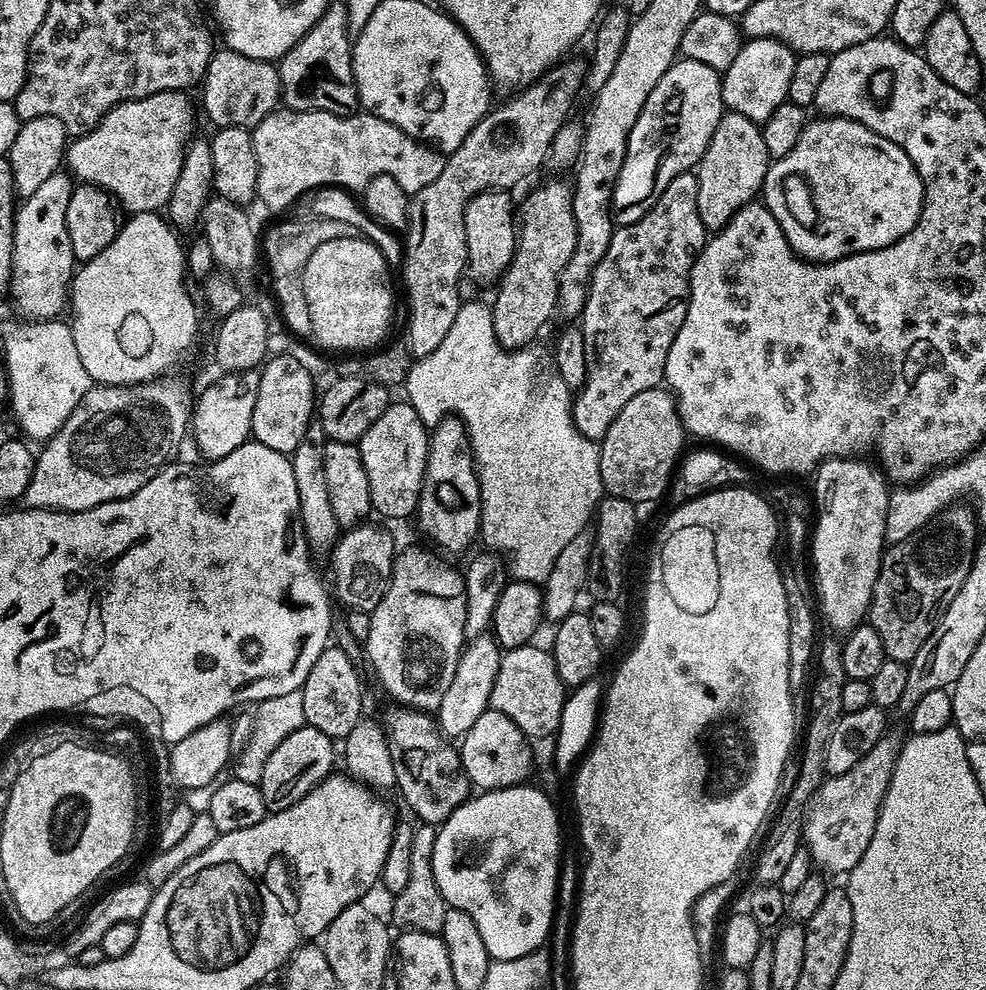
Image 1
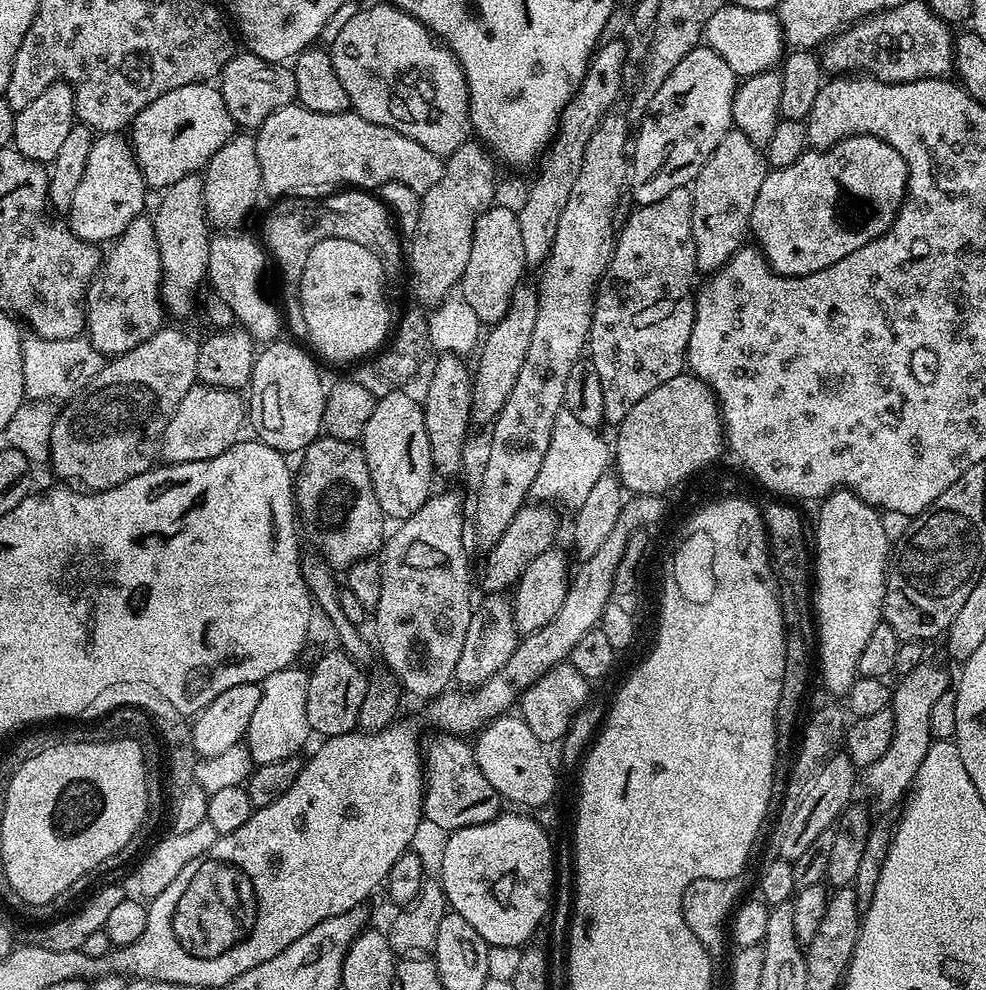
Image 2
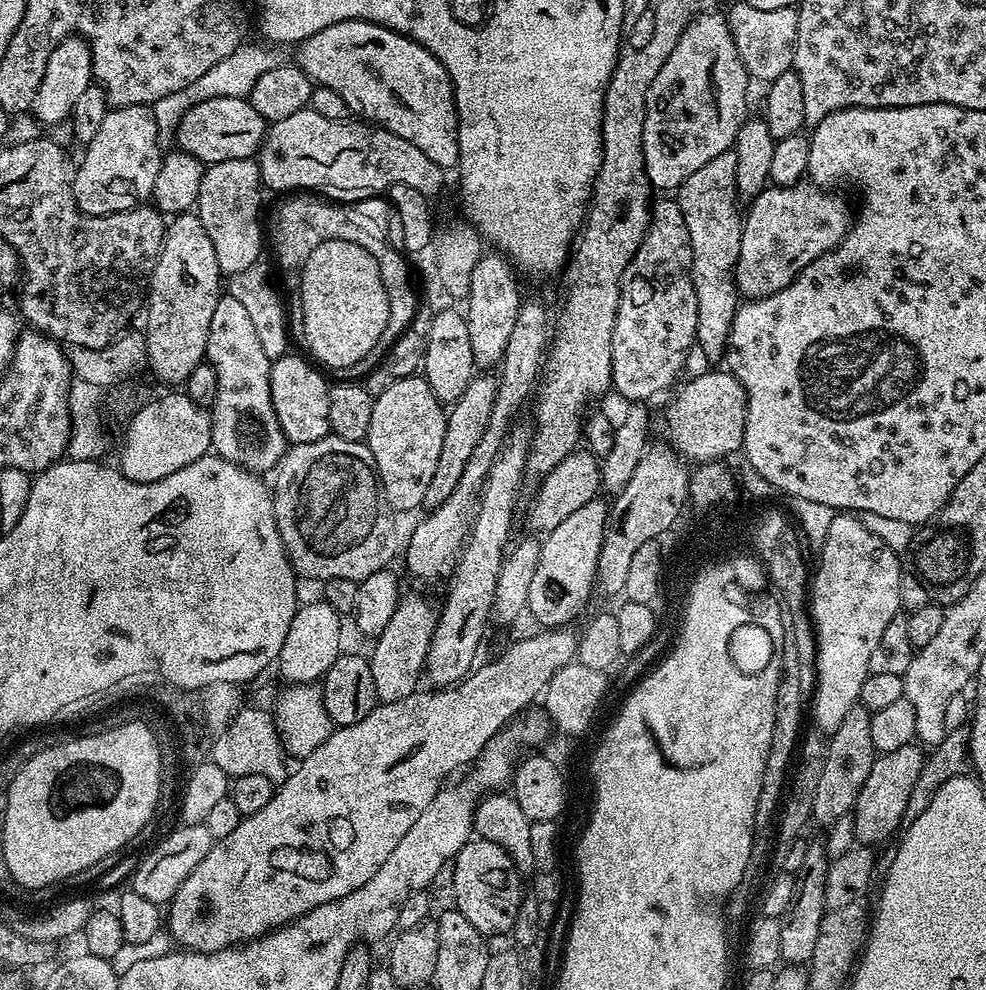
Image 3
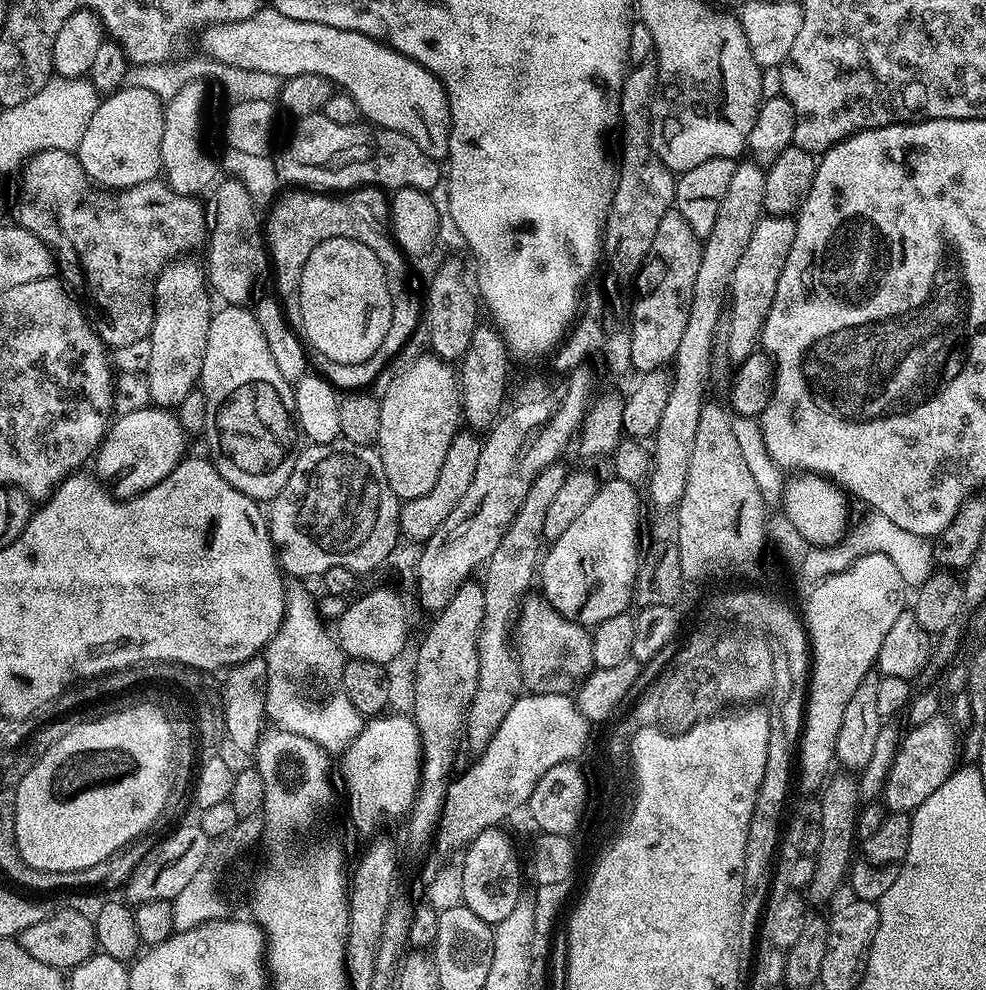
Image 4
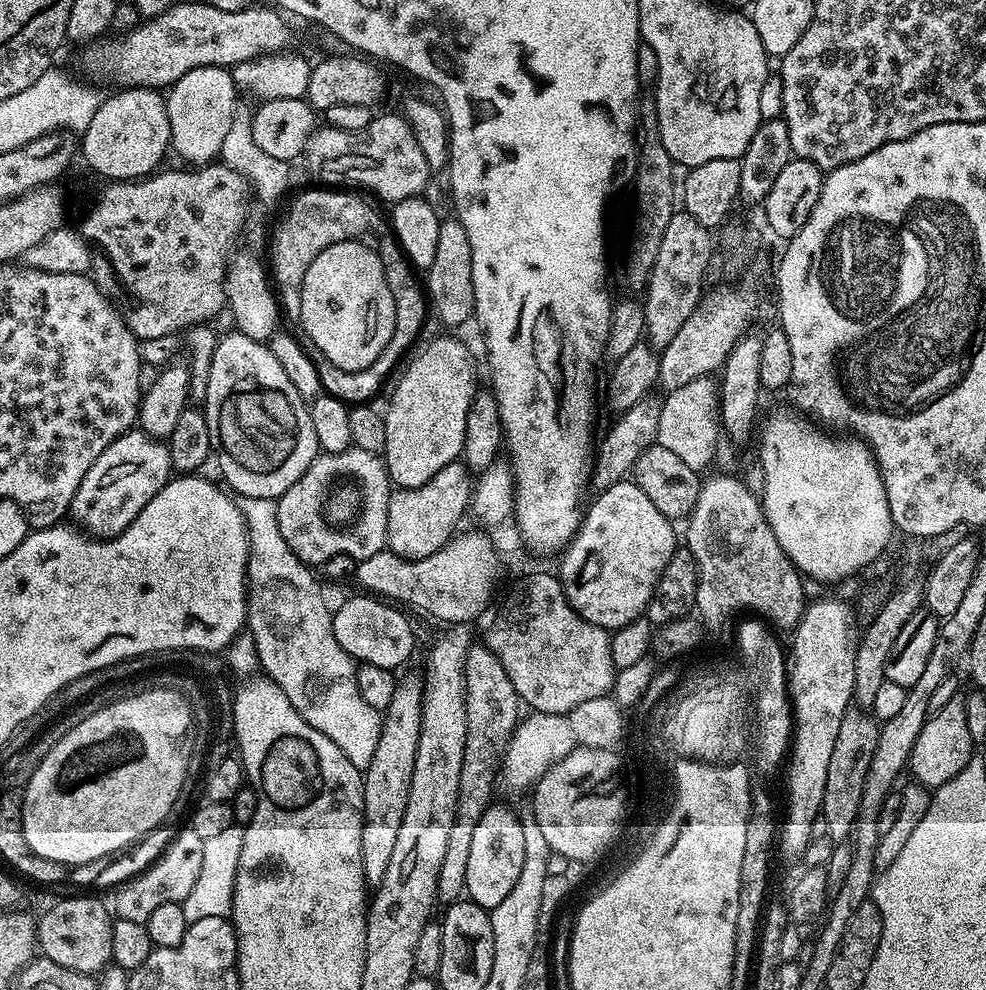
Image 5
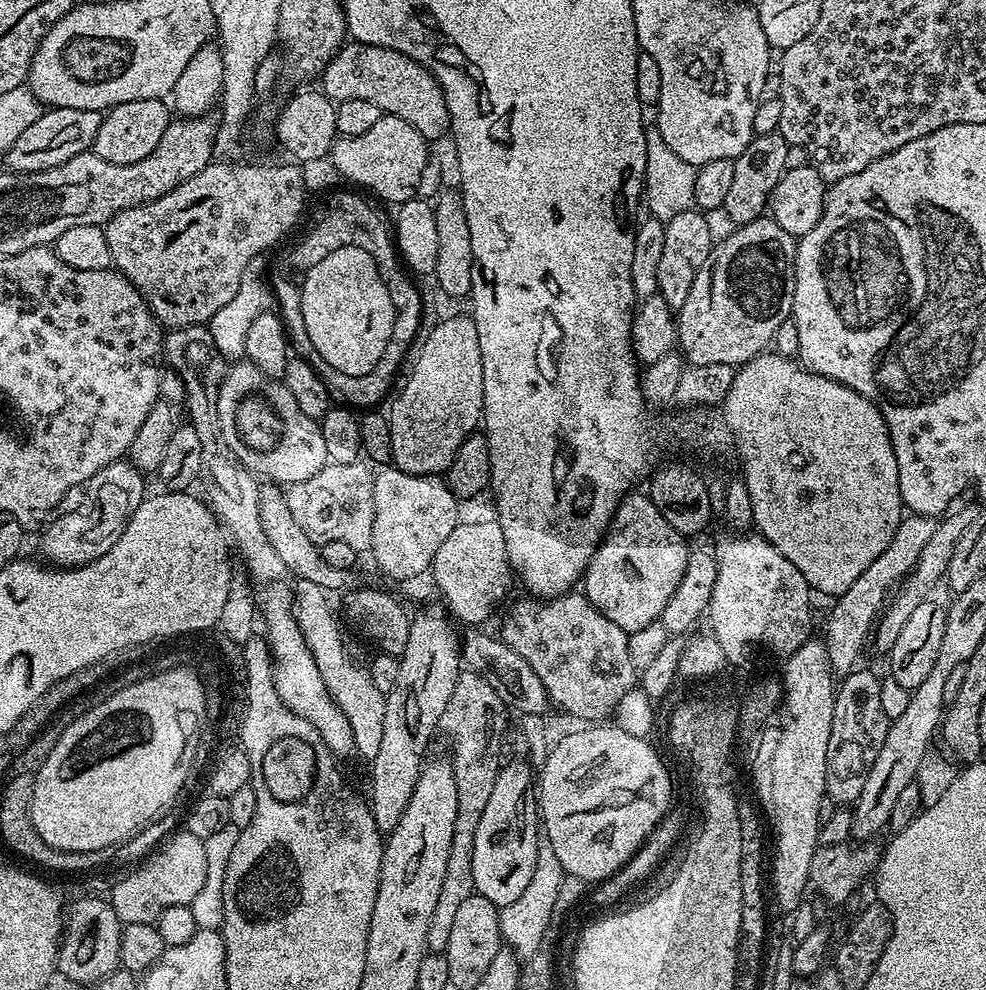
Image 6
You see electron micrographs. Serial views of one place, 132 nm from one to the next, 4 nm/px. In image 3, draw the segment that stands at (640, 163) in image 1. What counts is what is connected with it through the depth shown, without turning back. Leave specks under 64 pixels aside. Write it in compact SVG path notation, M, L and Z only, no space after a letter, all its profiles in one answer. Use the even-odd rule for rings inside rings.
M701 14L696 19L691 20L686 26L686 30L678 38L678 44L674 46L674 54L670 54L670 58L666 58L666 66L662 66L662 70L658 70L658 78L654 78L654 86L650 86L650 94L646 94L646 122L644 123L644 161L646 162L646 170L653 189L671 188L676 190L681 184L686 182L688 178L696 170L699 170L709 162L712 158L718 157L723 152L729 151L736 143L736 135L745 120L749 119L748 112L748 83L750 77L744 68L742 58L738 54L738 46L734 46L734 38L728 29L728 21L723 15L712 16L716 14Z

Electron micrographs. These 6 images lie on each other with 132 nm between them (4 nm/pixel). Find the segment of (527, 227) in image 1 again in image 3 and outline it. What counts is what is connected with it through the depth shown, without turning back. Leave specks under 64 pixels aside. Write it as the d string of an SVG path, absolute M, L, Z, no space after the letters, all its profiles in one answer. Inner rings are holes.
M492 374L473 375L472 381L462 390L456 403L447 409L448 421L446 434L442 437L442 450L438 453L438 467L430 478L430 487L426 489L426 498L423 502L425 509L437 508L450 494L454 494L454 486L458 486L462 478L462 470L466 470L466 462L470 462L470 454L478 447L482 434L489 425L490 412L494 407L497 377Z

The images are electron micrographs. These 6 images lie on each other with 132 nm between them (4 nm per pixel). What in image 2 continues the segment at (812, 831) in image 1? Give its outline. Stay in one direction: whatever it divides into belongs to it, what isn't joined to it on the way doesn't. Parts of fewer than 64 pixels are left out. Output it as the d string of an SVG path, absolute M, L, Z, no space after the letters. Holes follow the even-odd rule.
M925 662L919 664L914 671L900 678L900 685L892 688L891 710L894 714L894 738L890 738L890 746L878 762L874 762L863 773L862 784L876 795L878 803L888 810L891 804L899 805L912 787L912 781L918 774L918 766L922 766L922 758L930 750L934 742L930 728L930 710L934 702L950 688L948 676L936 664Z

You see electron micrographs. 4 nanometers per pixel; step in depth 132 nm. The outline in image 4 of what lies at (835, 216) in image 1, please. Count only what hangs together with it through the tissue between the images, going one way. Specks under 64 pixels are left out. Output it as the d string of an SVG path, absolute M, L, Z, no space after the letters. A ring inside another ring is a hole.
M768 214L760 219L758 226L754 226L754 235L750 237L750 242L742 253L742 259L738 261L738 266L734 266L732 271L730 311L726 316L726 326L728 322L728 352L726 352L726 356L729 361L739 362L748 357L751 352L757 351L764 335L764 323L770 314L770 306L776 297L778 278L782 278L782 270L790 258L790 250L794 246L795 241L796 221L791 215L773 216Z

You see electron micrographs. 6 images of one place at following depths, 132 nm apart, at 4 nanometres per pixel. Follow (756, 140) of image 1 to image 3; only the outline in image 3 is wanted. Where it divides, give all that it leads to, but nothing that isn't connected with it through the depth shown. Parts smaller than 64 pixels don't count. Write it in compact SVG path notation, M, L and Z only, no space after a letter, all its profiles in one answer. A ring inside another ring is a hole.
M735 151L723 152L716 158L706 162L701 169L696 170L680 185L676 192L676 201L682 210L686 228L690 233L692 254L692 281L695 286L695 296L698 298L698 326L696 327L697 347L710 360L723 359L731 341L732 324L739 311L740 295L735 281L735 269L738 251L741 249L741 230L743 223L736 216L737 156Z

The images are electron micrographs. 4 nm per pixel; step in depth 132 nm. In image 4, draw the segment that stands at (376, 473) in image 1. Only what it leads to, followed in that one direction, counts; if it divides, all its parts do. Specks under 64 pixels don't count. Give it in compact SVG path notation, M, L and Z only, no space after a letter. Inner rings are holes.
M427 354L418 358L418 362L410 370L394 378L385 396L379 401L382 426L378 426L375 447L382 458L390 490L394 490L401 502L422 498L422 494L426 494L426 490L434 486L438 473L442 470L446 450L450 450L450 442L454 442L457 432L462 428L462 401L457 373L451 363L441 360L435 354Z

